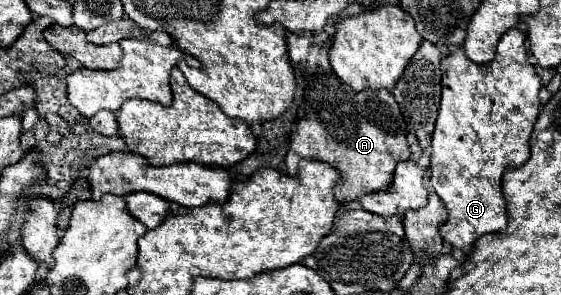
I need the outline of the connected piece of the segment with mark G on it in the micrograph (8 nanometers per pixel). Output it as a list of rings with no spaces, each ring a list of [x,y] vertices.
[[[512,28],[502,36],[496,50],[496,58],[490,64],[474,64],[464,56],[462,48],[458,48],[448,58],[444,58],[440,66],[442,102],[432,134],[430,186],[448,210],[448,218],[440,226],[440,234],[452,248],[460,250],[464,258],[472,254],[472,246],[480,236],[506,230],[508,208],[502,194],[502,176],[506,168],[518,168],[530,156],[530,134],[540,114],[538,90],[542,88],[542,82],[534,66],[528,62],[524,40],[526,34],[518,28]]]

